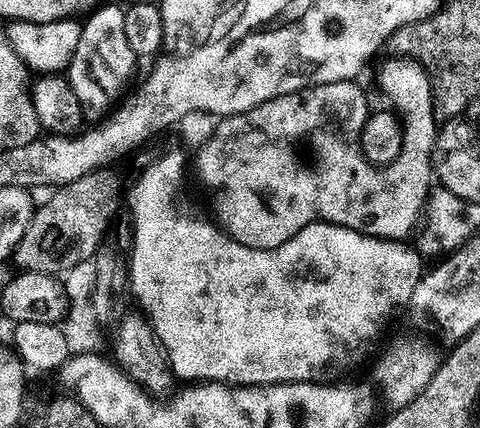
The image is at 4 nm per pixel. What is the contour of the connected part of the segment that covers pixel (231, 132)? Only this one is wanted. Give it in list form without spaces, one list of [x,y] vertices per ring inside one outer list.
[[[355,79],[339,80],[328,84],[309,84],[295,90],[284,90],[245,112],[235,112],[231,116],[223,117],[217,123],[220,125],[215,125],[211,129],[211,133],[216,135],[216,144],[212,144],[212,148],[220,148],[220,152],[216,152],[216,156],[220,156],[220,160],[224,160],[224,164],[220,164],[220,168],[224,168],[224,176],[216,176],[216,184],[224,184],[224,192],[215,192],[214,194],[216,216],[220,219],[220,222],[218,221],[219,227],[233,241],[241,243],[244,247],[277,248],[282,246],[282,242],[294,238],[306,225],[317,222],[341,224],[343,228],[362,229],[366,236],[379,236],[381,238],[404,238],[400,236],[406,235],[411,230],[412,223],[416,220],[415,210],[408,208],[409,206],[398,206],[394,202],[394,194],[380,196],[380,192],[384,192],[384,188],[380,188],[380,180],[376,180],[376,176],[372,176],[372,172],[368,172],[368,161],[364,159],[364,153],[355,143],[348,144],[348,132],[357,133],[364,127],[366,119],[364,92],[356,83]]]

